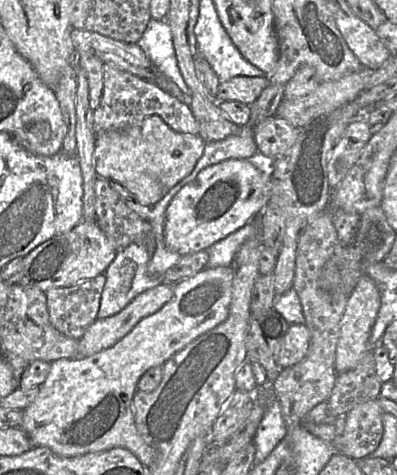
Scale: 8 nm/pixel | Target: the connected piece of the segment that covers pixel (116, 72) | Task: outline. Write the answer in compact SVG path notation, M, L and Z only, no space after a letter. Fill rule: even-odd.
M111 64L103 65L103 93L100 105L94 110L95 134L105 131L120 131L139 124L149 116L159 116L173 131L199 135L200 128L191 108L157 85L143 80Z

